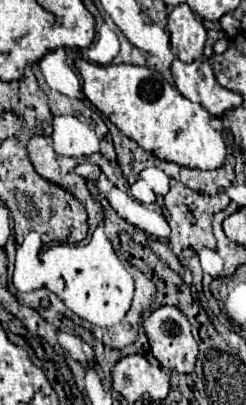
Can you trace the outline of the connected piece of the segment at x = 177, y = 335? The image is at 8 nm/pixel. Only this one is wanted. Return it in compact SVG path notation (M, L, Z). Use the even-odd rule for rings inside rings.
M162 305L156 311L152 311L144 319L144 331L150 343L152 355L160 361L162 367L178 373L192 373L196 365L196 355L198 355L198 345L190 333L190 321L188 317L178 309L170 305Z

